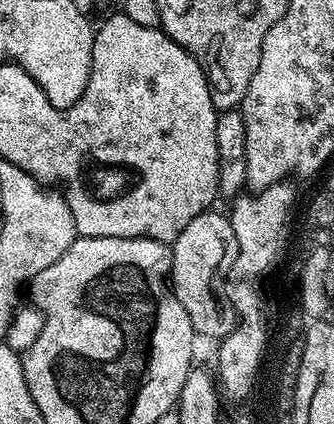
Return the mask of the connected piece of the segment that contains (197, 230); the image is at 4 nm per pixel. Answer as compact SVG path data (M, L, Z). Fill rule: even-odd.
M206 211L195 215L187 227L171 243L173 262L169 268L169 280L173 293L183 303L187 319L191 319L194 334L220 339L237 328L237 312L227 299L221 280L220 267L224 264L225 243L233 244L234 231L224 212Z

